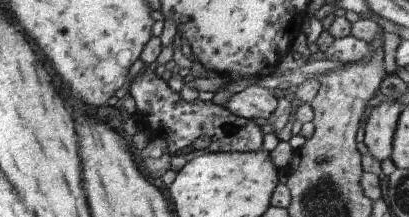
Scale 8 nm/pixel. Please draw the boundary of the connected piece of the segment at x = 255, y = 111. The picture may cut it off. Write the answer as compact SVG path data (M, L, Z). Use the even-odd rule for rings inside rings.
M251 85L235 93L224 106L235 116L257 120L270 119L277 110L279 92L259 85Z

